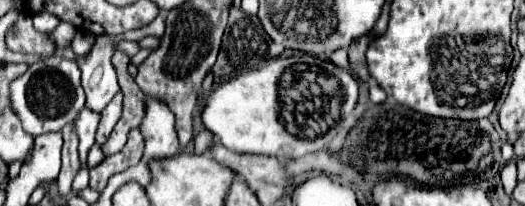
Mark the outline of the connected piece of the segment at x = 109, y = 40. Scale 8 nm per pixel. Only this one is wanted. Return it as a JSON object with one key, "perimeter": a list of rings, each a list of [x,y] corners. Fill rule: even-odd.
{"perimeter":[[[139,29],[139,31],[127,31],[125,35],[99,35],[87,57],[77,57],[70,48],[60,48],[54,52],[55,56],[64,58],[67,56],[79,63],[83,73],[83,89],[87,95],[85,103],[87,109],[101,113],[105,105],[113,99],[113,95],[119,93],[115,69],[111,65],[113,43],[123,39],[141,39],[143,33],[145,31]]]}

